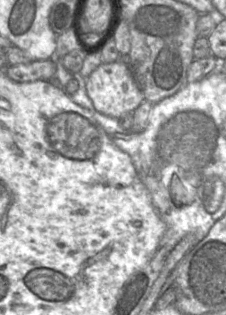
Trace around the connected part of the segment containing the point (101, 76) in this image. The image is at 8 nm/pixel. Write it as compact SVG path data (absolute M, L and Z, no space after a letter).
M121 58L99 65L87 78L86 90L98 112L116 119L133 112L145 100L130 67Z

